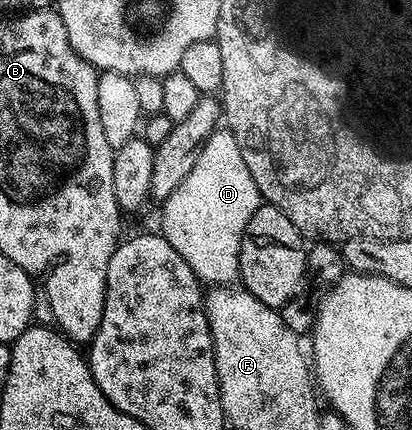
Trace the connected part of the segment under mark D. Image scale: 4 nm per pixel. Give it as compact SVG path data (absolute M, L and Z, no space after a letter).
M217 130L203 143L193 170L181 182L177 198L162 201L163 228L161 235L167 239L169 246L189 262L195 275L207 286L231 286L239 280L239 251L241 238L249 218L258 210L261 197L257 190L257 182L253 182L253 174L249 174L249 166L245 166L245 158L241 158L241 146L237 146L237 138L233 138L230 130Z

